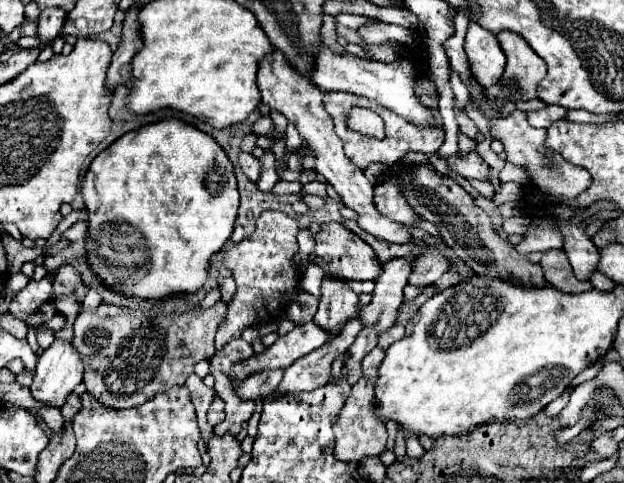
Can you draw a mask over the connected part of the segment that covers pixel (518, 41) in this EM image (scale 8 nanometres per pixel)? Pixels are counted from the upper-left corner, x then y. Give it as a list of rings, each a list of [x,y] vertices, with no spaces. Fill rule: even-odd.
[[[502,31],[502,33],[498,33],[498,41],[500,41],[500,47],[502,47],[508,61],[506,61],[506,69],[504,69],[504,75],[500,77],[500,81],[486,89],[486,99],[490,103],[494,103],[496,109],[504,107],[508,101],[536,99],[536,87],[546,75],[544,61],[534,51],[530,51],[530,45],[520,35],[514,35],[510,31]]]

